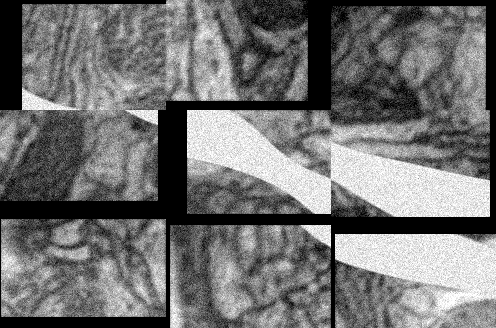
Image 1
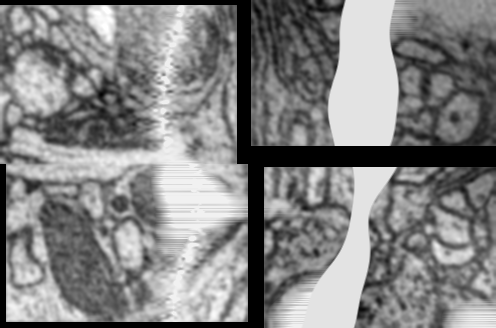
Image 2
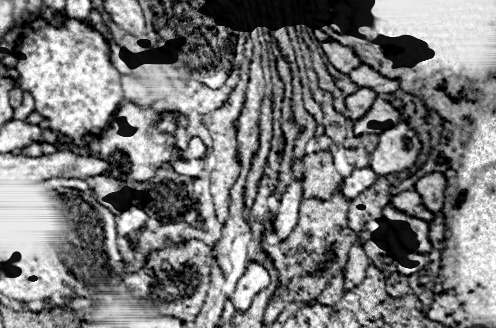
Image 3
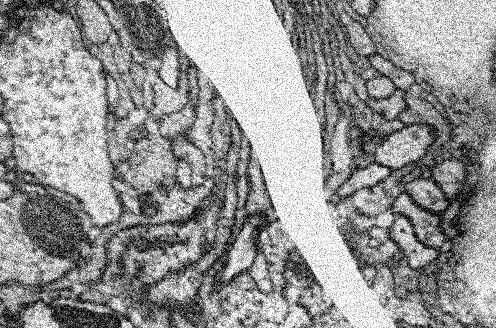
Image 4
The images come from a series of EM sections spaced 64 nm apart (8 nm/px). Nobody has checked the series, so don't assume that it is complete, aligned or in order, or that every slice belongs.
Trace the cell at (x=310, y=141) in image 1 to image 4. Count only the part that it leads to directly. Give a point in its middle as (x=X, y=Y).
(x=361, y=42)

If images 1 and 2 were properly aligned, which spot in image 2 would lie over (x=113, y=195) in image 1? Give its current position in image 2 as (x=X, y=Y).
(x=22, y=307)

